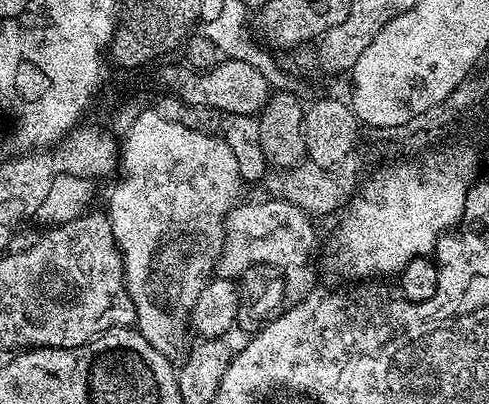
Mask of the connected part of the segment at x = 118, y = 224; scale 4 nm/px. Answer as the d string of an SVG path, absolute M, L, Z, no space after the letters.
M144 107L138 117L134 120L134 125L130 127L127 134L122 137L122 174L124 178L112 189L112 194L108 197L106 212L108 222L112 228L112 234L116 240L116 248L120 251L120 258L124 264L124 286L134 303L136 319L135 328L140 330L141 335L165 357L175 358L175 353L184 345L184 332L189 332L192 308L194 303L198 303L198 295L202 295L206 282L213 276L216 263L223 251L224 245L224 220L228 212L234 208L241 200L240 189L242 182L238 175L238 163L234 160L234 154L230 152L230 147L224 142L223 136L202 135L202 131L190 131L181 121L171 121L162 119L155 108Z

